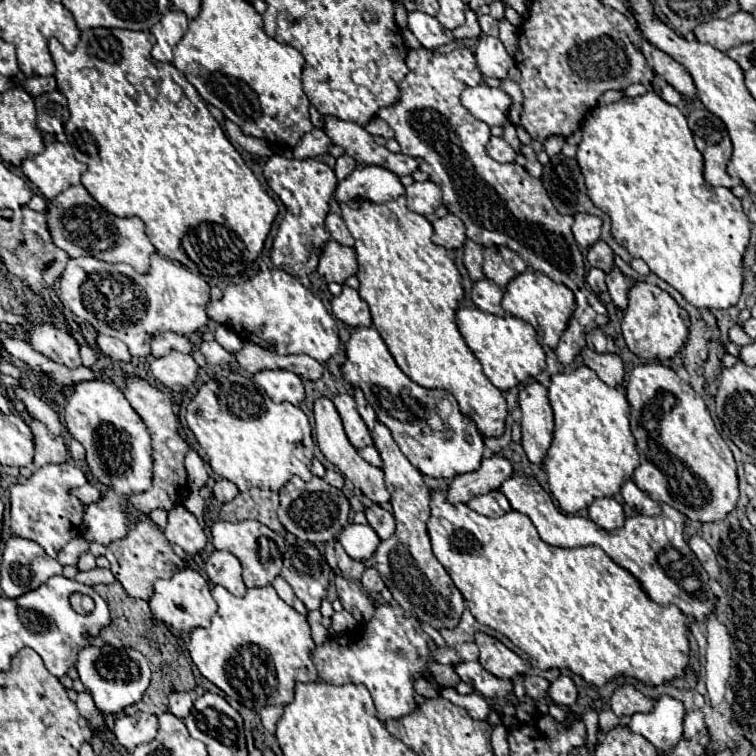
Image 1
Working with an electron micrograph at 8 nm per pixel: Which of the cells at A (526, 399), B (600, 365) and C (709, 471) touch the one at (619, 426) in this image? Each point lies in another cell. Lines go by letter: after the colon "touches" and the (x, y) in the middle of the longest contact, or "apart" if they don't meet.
A: touches (553, 423)
B: touches (600, 377)
C: touches (632, 433)

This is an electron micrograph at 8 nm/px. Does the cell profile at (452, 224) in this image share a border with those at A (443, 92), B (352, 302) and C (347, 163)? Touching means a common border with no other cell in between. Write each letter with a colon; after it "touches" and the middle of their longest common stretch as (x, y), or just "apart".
A: touches (462, 223)
B: apart
C: apart

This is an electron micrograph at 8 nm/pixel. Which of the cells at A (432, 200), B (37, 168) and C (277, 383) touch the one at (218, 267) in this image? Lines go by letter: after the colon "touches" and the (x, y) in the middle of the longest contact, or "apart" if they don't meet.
A: apart
B: touches (77, 160)
C: apart

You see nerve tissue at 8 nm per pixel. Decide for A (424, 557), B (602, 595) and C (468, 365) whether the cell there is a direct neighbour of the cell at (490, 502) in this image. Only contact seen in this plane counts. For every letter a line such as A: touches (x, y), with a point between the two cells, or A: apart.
A: apart
B: touches (487, 515)
C: apart

